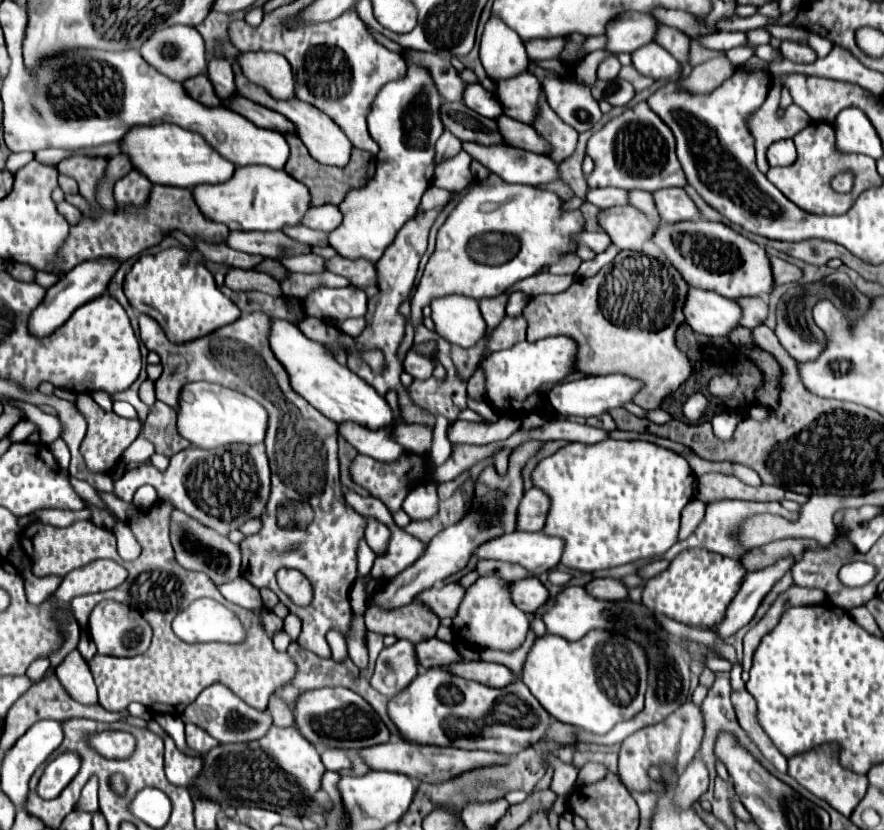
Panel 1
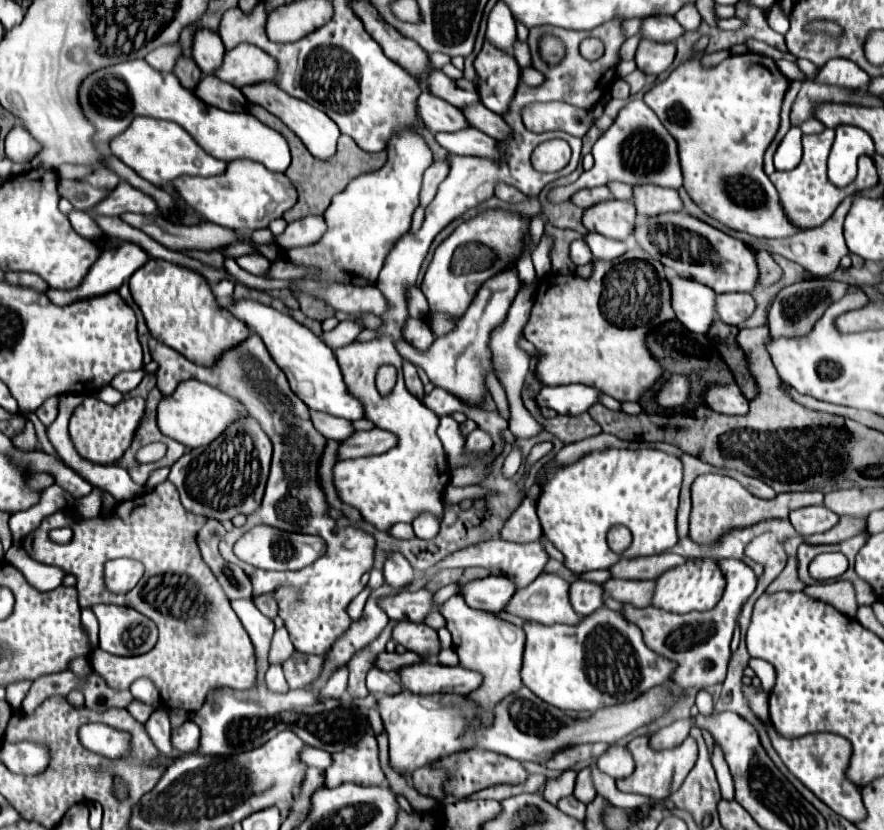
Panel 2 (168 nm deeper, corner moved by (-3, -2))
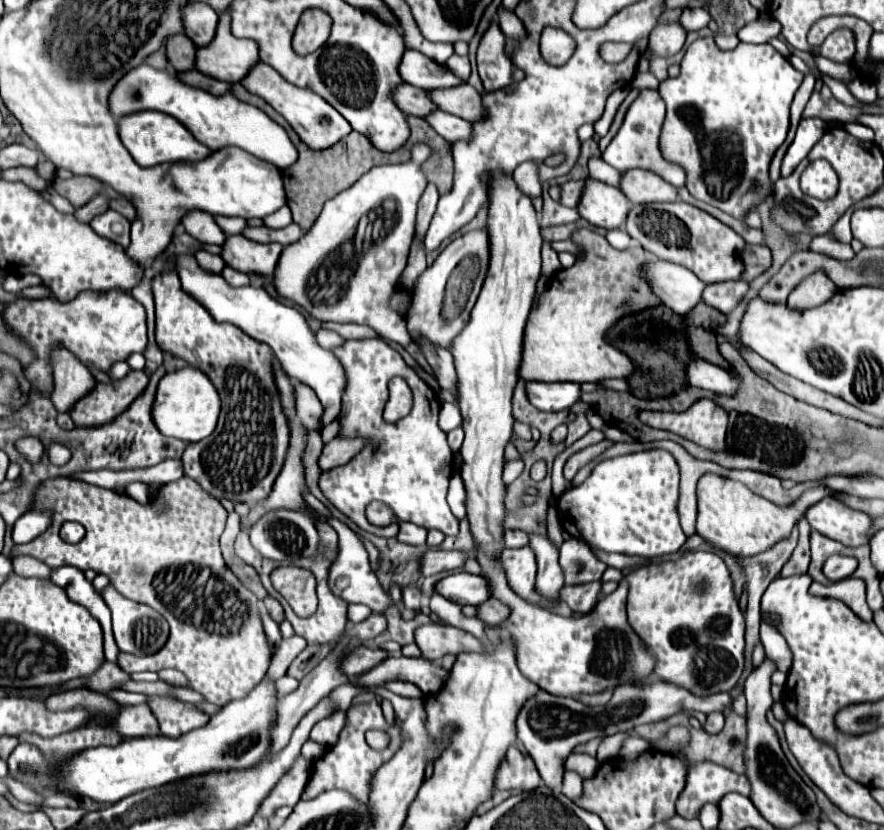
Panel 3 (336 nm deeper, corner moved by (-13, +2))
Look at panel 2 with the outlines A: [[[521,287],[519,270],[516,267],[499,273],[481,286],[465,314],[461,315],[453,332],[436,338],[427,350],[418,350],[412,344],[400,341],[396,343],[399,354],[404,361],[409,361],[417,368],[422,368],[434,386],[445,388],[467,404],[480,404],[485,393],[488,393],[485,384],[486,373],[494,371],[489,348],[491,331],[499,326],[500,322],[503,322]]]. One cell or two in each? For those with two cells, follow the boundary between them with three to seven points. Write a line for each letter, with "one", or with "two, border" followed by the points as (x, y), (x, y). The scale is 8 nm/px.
A: one

